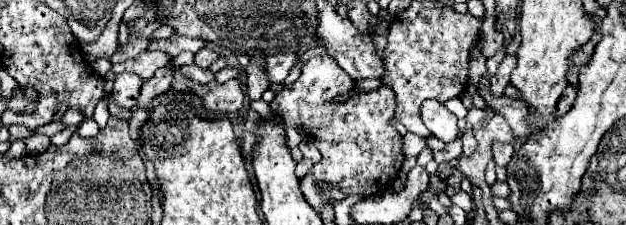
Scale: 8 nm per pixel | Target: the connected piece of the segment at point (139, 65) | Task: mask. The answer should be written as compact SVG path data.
M146 49L144 53L140 53L138 57L134 59L128 59L124 63L116 63L112 67L112 71L118 75L118 73L136 73L140 75L144 81L148 81L156 69L160 67L166 67L170 63L170 55L166 55L164 51L152 51L152 49Z

